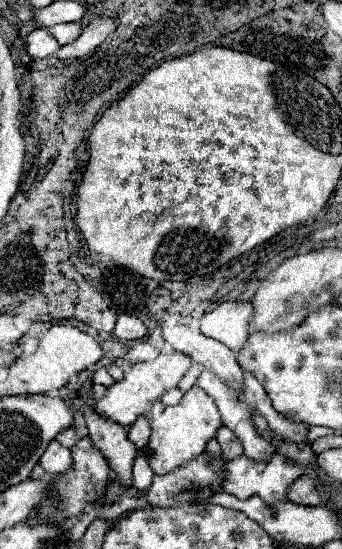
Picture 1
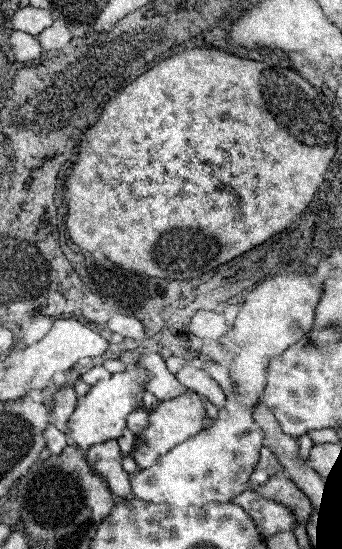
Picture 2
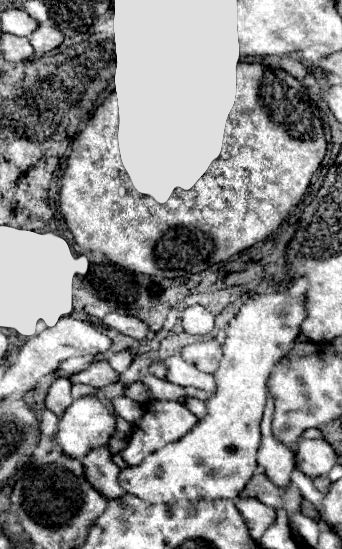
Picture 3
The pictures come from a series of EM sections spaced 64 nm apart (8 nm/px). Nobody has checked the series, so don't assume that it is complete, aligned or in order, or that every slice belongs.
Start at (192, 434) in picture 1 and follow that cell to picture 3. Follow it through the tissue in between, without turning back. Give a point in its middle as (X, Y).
(165, 422)

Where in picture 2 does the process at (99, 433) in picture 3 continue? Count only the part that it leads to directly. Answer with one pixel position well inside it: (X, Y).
(102, 415)

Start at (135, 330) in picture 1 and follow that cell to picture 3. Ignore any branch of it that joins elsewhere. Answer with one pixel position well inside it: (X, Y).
(130, 326)

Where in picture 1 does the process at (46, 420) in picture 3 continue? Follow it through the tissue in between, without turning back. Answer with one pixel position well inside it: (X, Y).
(57, 460)

